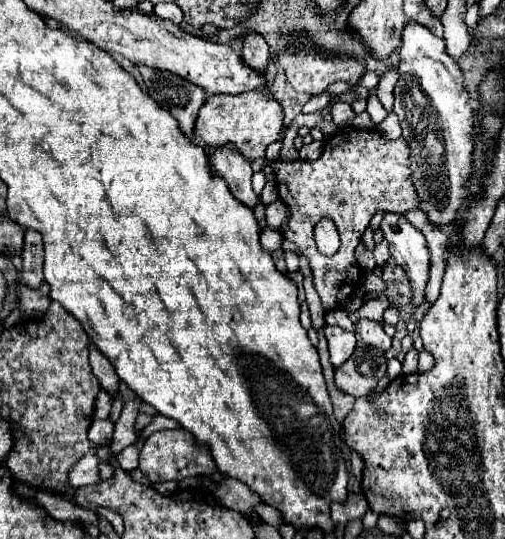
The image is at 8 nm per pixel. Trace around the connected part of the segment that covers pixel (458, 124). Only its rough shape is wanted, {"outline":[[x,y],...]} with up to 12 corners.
{"outline":[[404,25],[394,113],[420,209],[454,223],[476,115],[444,39]]}

